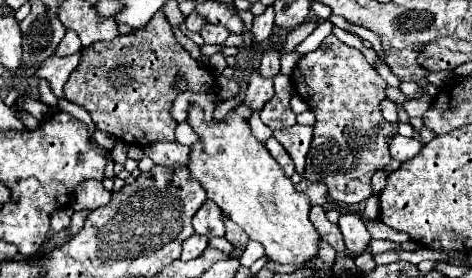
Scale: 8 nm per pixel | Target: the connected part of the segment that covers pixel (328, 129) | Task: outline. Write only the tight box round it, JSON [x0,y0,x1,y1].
[290,33,394,203]

